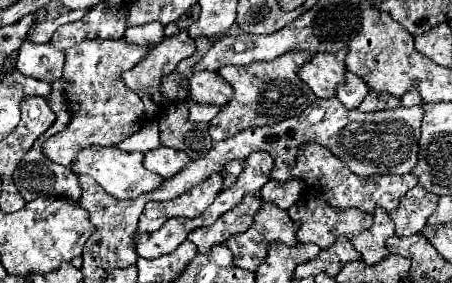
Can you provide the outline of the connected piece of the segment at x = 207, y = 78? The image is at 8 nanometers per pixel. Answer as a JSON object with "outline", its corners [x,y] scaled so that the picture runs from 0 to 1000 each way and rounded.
{"outline":[[[431,254],[418,276],[418,318],[431,360],[498,367],[511,346],[515,304],[485,254]]]}

